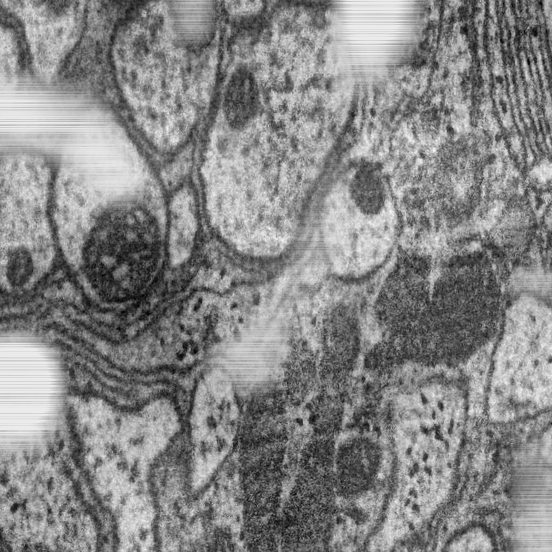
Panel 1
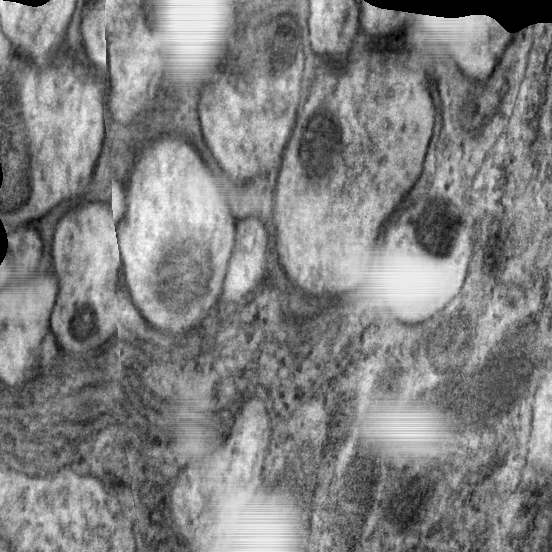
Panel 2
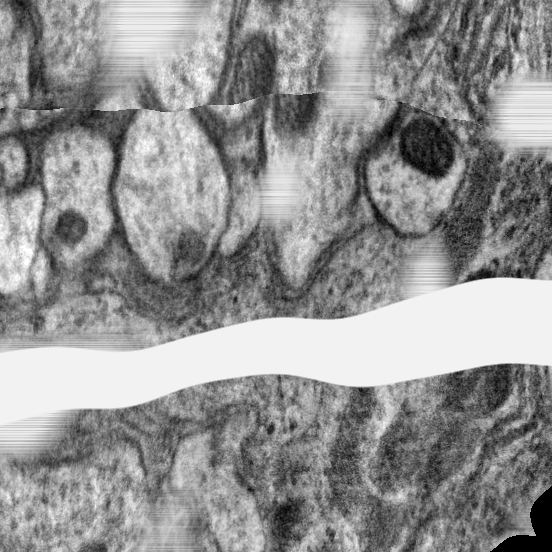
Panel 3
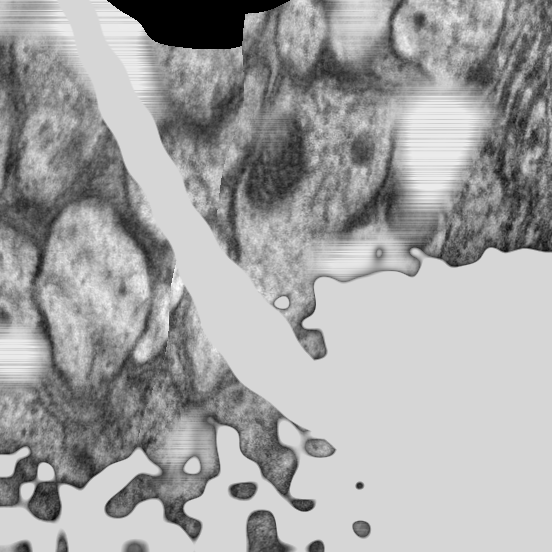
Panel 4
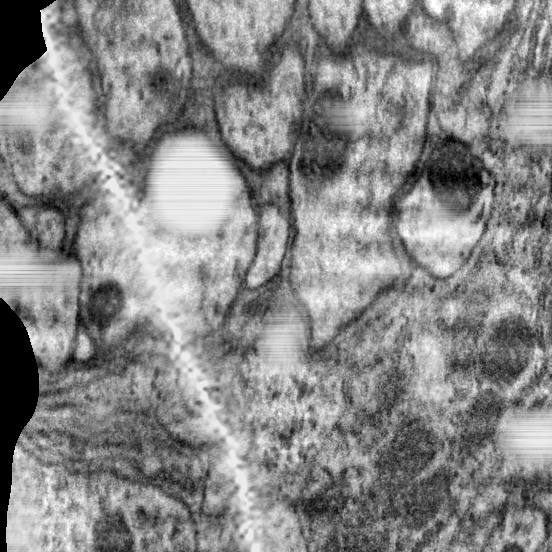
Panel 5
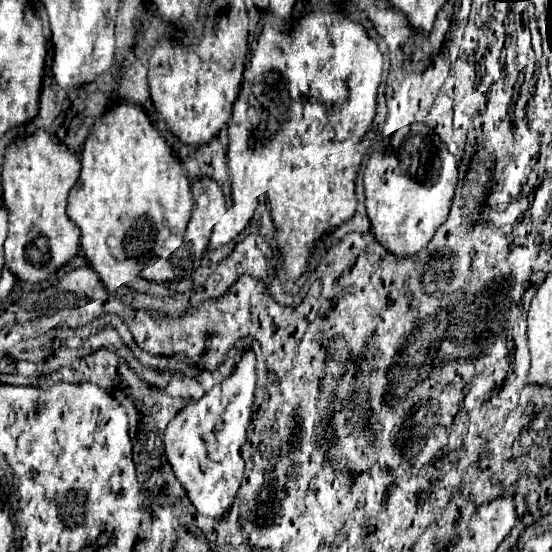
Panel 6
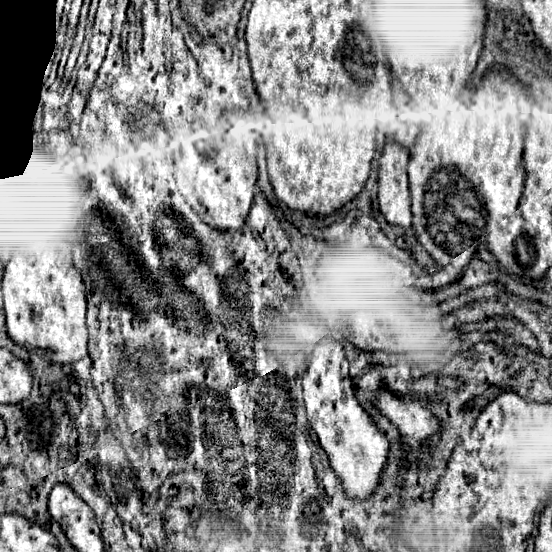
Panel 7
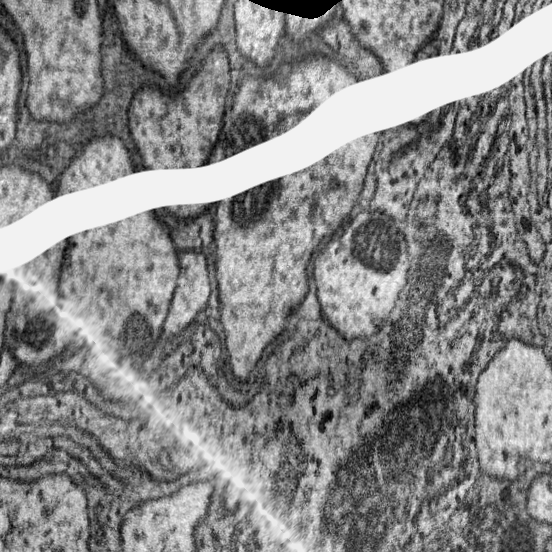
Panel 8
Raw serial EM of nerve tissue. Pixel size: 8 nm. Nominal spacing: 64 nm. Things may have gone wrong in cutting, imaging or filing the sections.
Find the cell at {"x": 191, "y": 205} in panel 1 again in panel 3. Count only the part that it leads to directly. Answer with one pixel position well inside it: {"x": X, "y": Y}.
{"x": 244, "y": 216}

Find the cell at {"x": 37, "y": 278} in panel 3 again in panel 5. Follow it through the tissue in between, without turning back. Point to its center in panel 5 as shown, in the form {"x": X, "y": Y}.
{"x": 86, "y": 350}

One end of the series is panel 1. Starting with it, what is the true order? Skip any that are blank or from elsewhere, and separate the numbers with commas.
1, 7, 2, 6, 8, 3, 4, 5

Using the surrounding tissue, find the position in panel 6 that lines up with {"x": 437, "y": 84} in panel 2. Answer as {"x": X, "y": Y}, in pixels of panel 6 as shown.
{"x": 382, "y": 31}

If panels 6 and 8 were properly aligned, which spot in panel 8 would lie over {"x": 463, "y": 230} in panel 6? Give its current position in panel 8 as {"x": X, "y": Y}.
{"x": 412, "y": 314}

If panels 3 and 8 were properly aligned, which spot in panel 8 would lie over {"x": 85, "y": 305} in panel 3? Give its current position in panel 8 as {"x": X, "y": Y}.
{"x": 44, "y": 406}

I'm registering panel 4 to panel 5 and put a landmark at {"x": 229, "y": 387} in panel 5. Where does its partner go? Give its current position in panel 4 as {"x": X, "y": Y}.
{"x": 101, "y": 460}

